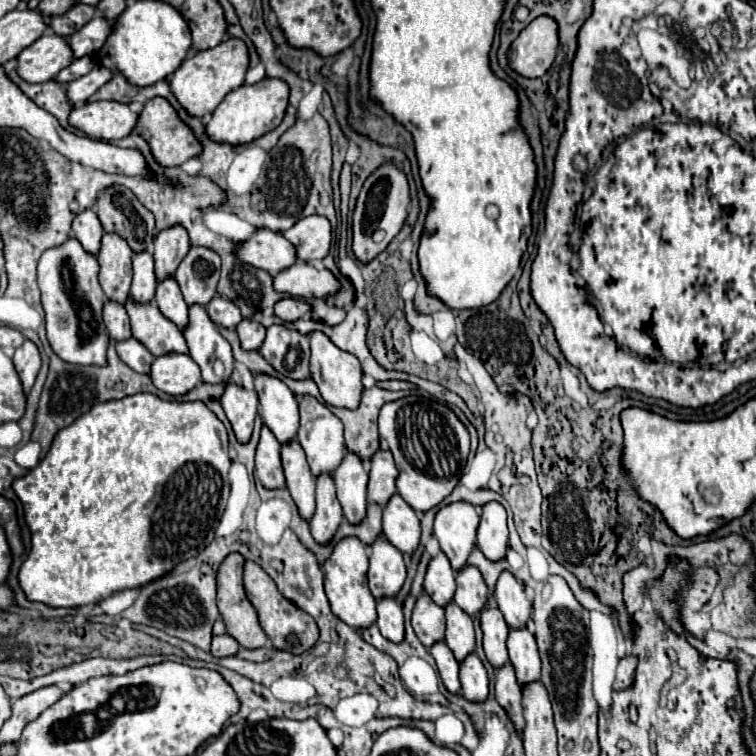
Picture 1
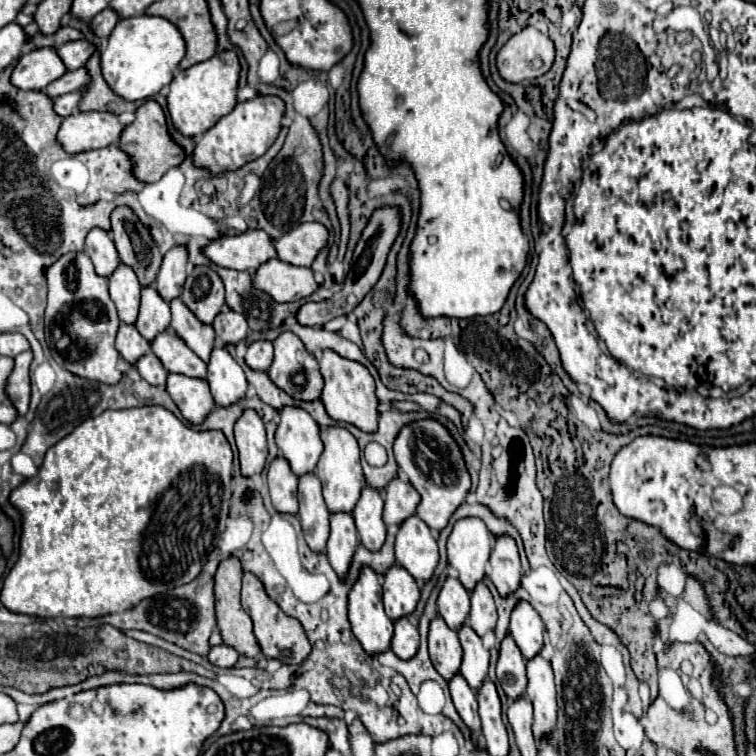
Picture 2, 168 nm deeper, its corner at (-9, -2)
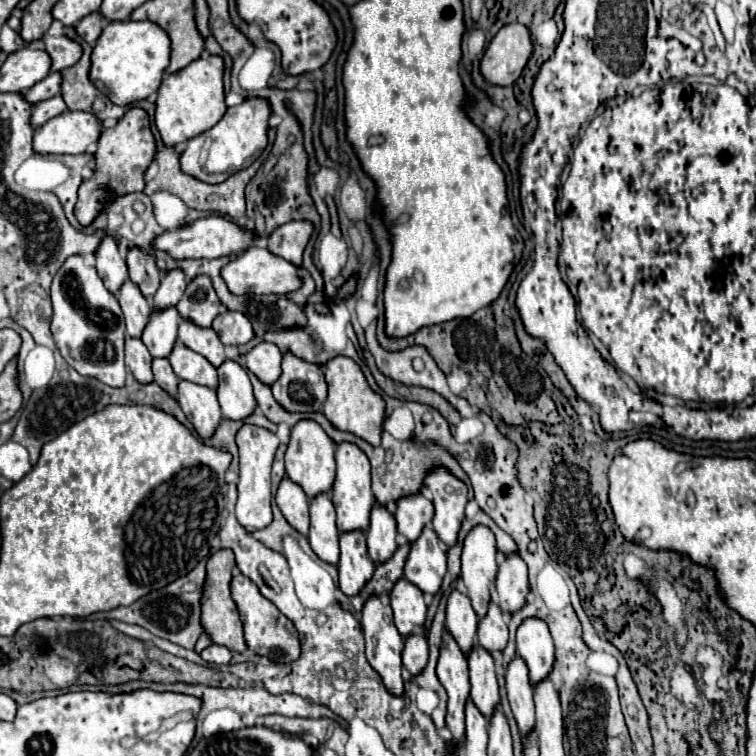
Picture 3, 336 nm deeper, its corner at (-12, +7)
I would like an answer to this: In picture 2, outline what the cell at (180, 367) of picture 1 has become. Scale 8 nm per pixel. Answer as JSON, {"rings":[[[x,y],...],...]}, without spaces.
{"rings":[[[181,373],[167,375],[167,391],[177,403],[181,415],[191,423],[201,423],[205,415],[215,407],[207,379],[187,377]]]}

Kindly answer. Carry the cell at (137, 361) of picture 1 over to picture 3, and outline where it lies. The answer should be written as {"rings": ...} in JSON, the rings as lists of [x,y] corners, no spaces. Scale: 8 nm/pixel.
{"rings":[[[156,358],[152,362],[152,372],[154,372],[154,382],[164,390],[168,392],[172,398],[176,398],[176,392],[178,392],[178,378],[176,374],[172,372],[172,366],[168,360],[164,358]]]}

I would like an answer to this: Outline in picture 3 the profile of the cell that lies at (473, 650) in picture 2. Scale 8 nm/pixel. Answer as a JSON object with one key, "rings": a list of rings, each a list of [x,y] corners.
{"rings":[[[476,646],[468,656],[468,664],[470,664],[470,684],[472,684],[470,700],[480,710],[480,714],[490,720],[500,704],[494,660],[486,650],[480,650],[480,646]]]}

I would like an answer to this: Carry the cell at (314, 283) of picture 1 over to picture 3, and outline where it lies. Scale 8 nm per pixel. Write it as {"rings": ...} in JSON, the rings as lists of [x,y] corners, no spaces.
{"rings":[[[250,246],[234,260],[230,260],[220,270],[220,276],[232,294],[288,294],[302,286],[302,280],[298,278],[296,272],[298,268],[292,266],[290,262],[284,262],[284,258],[276,258],[274,254],[268,254],[266,248]]]}

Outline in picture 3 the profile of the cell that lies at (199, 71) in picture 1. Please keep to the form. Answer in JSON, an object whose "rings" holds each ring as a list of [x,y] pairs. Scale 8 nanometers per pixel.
{"rings":[[[200,56],[196,62],[188,64],[186,68],[178,70],[176,74],[164,76],[158,98],[156,98],[156,112],[154,124],[160,132],[164,146],[176,146],[186,142],[206,130],[210,130],[226,112],[224,104],[224,82],[222,82],[224,64],[218,56]]]}

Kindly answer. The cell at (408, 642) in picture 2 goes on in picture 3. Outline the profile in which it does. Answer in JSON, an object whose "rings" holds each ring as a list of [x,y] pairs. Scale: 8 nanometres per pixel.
{"rings":[[[424,636],[408,638],[408,642],[404,642],[402,660],[404,660],[406,670],[412,676],[418,676],[428,664],[428,642],[426,642],[426,638]]]}

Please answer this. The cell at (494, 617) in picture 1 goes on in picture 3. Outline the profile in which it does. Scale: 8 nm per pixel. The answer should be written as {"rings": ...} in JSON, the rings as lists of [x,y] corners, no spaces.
{"rings":[[[516,656],[506,670],[506,690],[524,744],[526,736],[534,730],[534,700],[532,684],[528,682],[528,668],[524,666],[524,662],[520,662],[520,656]]]}

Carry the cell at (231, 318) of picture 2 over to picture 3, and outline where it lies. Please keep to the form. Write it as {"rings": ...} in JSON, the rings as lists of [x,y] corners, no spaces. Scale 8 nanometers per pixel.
{"rings":[[[232,310],[220,312],[212,324],[212,330],[218,334],[222,344],[226,346],[240,346],[254,338],[250,320],[244,318],[244,314],[232,312]]]}

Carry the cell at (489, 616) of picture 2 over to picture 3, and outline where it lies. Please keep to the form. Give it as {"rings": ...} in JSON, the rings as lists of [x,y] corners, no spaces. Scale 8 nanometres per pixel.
{"rings":[[[490,602],[488,614],[480,618],[478,624],[478,646],[486,652],[502,652],[508,644],[508,626],[504,620],[504,614],[500,614],[500,608]]]}

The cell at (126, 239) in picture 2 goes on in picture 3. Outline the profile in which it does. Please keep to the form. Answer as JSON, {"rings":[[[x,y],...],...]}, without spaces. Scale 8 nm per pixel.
{"rings":[[[130,248],[126,262],[130,270],[130,280],[146,298],[152,298],[160,286],[160,270],[156,268],[154,256],[144,254],[140,248]]]}

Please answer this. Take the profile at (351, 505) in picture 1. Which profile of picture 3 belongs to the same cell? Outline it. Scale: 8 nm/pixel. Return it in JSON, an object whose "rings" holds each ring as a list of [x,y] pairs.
{"rings":[[[380,506],[372,508],[370,526],[366,530],[366,542],[368,542],[368,554],[374,564],[384,564],[392,558],[392,554],[398,548],[396,542],[396,520],[394,516]]]}

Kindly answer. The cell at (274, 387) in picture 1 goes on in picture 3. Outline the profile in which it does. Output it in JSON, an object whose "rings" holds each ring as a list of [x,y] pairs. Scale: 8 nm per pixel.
{"rings":[[[302,420],[292,428],[290,444],[286,450],[286,476],[302,486],[306,496],[312,500],[318,494],[328,494],[332,490],[336,478],[336,462],[334,462],[336,446],[326,436],[326,432],[312,420]]]}

